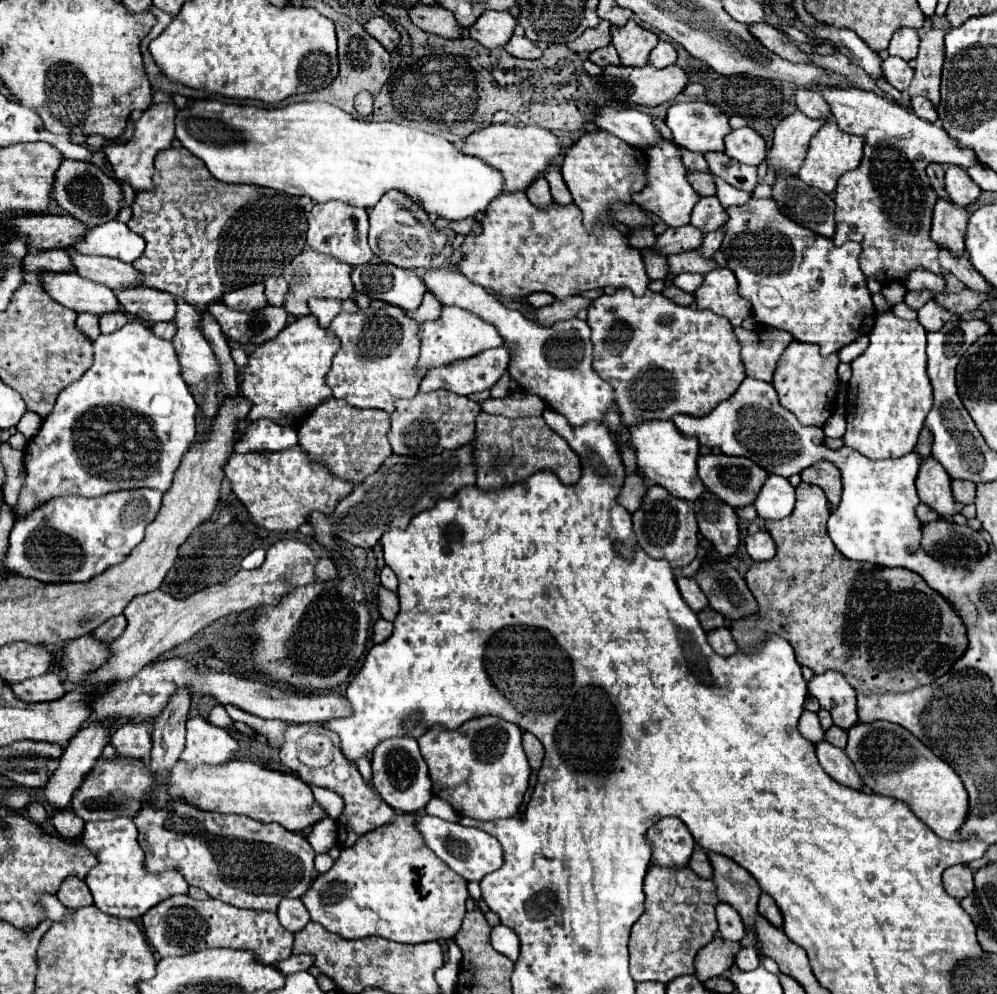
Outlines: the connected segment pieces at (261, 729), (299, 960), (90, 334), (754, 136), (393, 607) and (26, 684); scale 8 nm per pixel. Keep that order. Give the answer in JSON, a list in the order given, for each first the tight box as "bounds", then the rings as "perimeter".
[{"bounds":[226,705,288,749],"perimeter":[[[232,705],[226,707],[228,715],[234,719],[234,721],[242,721],[246,725],[250,725],[258,735],[266,737],[268,745],[274,747],[274,749],[282,749],[284,745],[284,733],[288,729],[288,723],[282,723],[282,721],[268,721],[268,719],[260,719],[260,717],[254,717],[254,715],[248,715],[246,711],[240,711]]]},{"bounds":[278,955,312,975],"perimeter":[[[292,955],[286,961],[278,963],[280,973],[284,975],[292,975],[292,973],[300,973],[300,971],[308,971],[312,967],[312,957],[310,955]]]},{"bounds":[76,313,100,341],"perimeter":[[[80,313],[76,319],[76,327],[80,329],[80,333],[84,333],[90,341],[94,341],[100,335],[98,329],[98,317],[90,315],[90,313]]]},{"bounds":[726,127,766,165],"perimeter":[[[740,127],[734,129],[726,135],[726,155],[746,163],[746,165],[760,165],[764,161],[766,153],[766,143],[764,139],[750,127]]]},{"bounds":[378,587,398,621],"perimeter":[[[380,587],[378,591],[378,607],[380,607],[380,615],[386,621],[394,621],[398,615],[398,595],[394,591],[388,591],[384,587]]]},{"bounds":[10,673,66,703],"perimeter":[[[44,673],[44,675],[30,677],[20,683],[10,683],[10,687],[18,699],[24,699],[28,703],[54,701],[66,693],[60,677],[54,673]]]}]

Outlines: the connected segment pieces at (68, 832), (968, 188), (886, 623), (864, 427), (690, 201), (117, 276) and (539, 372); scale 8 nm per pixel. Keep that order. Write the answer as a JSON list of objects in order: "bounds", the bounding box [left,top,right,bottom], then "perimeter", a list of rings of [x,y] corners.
[{"bounds":[52,809,84,839],"perimeter":[[[66,809],[56,811],[52,823],[54,823],[54,827],[56,827],[56,831],[60,833],[62,839],[78,839],[80,833],[84,831],[84,821],[78,815],[74,815],[72,811],[66,811]]]},{"bounds":[944,165,980,207],"perimeter":[[[954,165],[946,167],[944,187],[950,201],[958,207],[966,207],[980,197],[980,187],[968,177],[968,173],[962,167],[954,167]]]},{"bounds":[728,461,968,693],"perimeter":[[[818,461],[814,463],[814,467],[804,469],[800,477],[806,483],[800,483],[796,487],[796,507],[792,515],[780,521],[766,521],[766,531],[772,535],[776,543],[776,557],[764,563],[754,563],[744,577],[760,609],[756,615],[728,623],[734,641],[738,643],[738,647],[746,651],[748,645],[754,645],[758,641],[758,635],[776,633],[786,641],[790,641],[800,665],[810,667],[814,673],[836,669],[844,673],[846,681],[856,691],[862,693],[864,691],[900,693],[934,683],[968,649],[968,633],[966,633],[966,625],[960,621],[960,615],[938,591],[928,587],[918,573],[914,573],[914,587],[912,587],[912,571],[888,569],[888,567],[880,569],[870,563],[854,563],[848,561],[834,547],[826,529],[830,517],[828,501],[836,505],[842,495],[840,473],[834,463]]]},{"bounds":[844,311,932,459],"perimeter":[[[892,311],[878,315],[868,349],[852,361],[844,445],[870,459],[902,457],[914,451],[930,407],[932,385],[926,375],[926,329],[918,321],[898,319]]]},{"bounds":[634,139,700,227],"perimeter":[[[662,139],[658,143],[658,147],[654,147],[654,149],[648,151],[648,169],[646,169],[646,175],[648,175],[648,185],[646,185],[644,191],[640,191],[640,193],[634,195],[634,203],[640,205],[646,211],[656,213],[670,227],[686,225],[690,221],[692,207],[698,203],[700,195],[686,181],[686,177],[684,177],[686,169],[682,165],[682,161],[678,157],[678,149],[676,149],[676,145],[672,141]]]},{"bounds":[70,251,142,291],"perimeter":[[[70,251],[74,267],[78,269],[78,275],[96,283],[102,283],[110,287],[112,291],[120,291],[126,287],[138,287],[142,283],[142,273],[134,269],[130,263],[122,263],[112,257],[100,257],[100,255],[80,255],[76,251]]]},{"bounds":[420,265,618,427],"perimeter":[[[456,265],[428,269],[420,275],[420,279],[442,305],[462,307],[492,323],[512,357],[508,365],[510,379],[516,381],[522,391],[538,395],[550,409],[564,415],[572,427],[582,427],[590,421],[604,423],[608,411],[618,409],[612,385],[602,381],[592,367],[592,341],[586,321],[574,317],[544,327],[524,317],[520,311],[508,309],[494,293],[488,293],[484,287],[468,281]]]}]

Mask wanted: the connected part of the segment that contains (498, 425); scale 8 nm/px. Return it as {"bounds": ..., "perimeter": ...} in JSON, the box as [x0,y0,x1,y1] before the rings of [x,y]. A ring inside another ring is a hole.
{"bounds":[472,411,582,491],"perimeter":[[[480,411],[476,417],[472,457],[476,465],[476,487],[482,491],[510,487],[538,471],[552,471],[562,483],[574,485],[578,483],[582,473],[578,455],[568,447],[568,443],[558,433],[554,433],[544,423],[542,417],[510,419],[504,415],[490,415]]]}

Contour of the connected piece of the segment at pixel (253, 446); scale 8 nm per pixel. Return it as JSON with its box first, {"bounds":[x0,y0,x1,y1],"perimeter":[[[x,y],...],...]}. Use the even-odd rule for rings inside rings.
{"bounds":[236,421,298,453],"perimeter":[[[272,421],[250,423],[248,433],[236,443],[236,453],[284,451],[298,445],[296,429],[274,425]]]}

